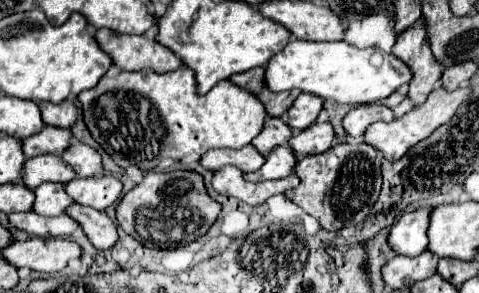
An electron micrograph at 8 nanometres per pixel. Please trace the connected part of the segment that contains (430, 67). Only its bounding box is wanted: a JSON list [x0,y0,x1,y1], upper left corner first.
[393,18,443,106]

